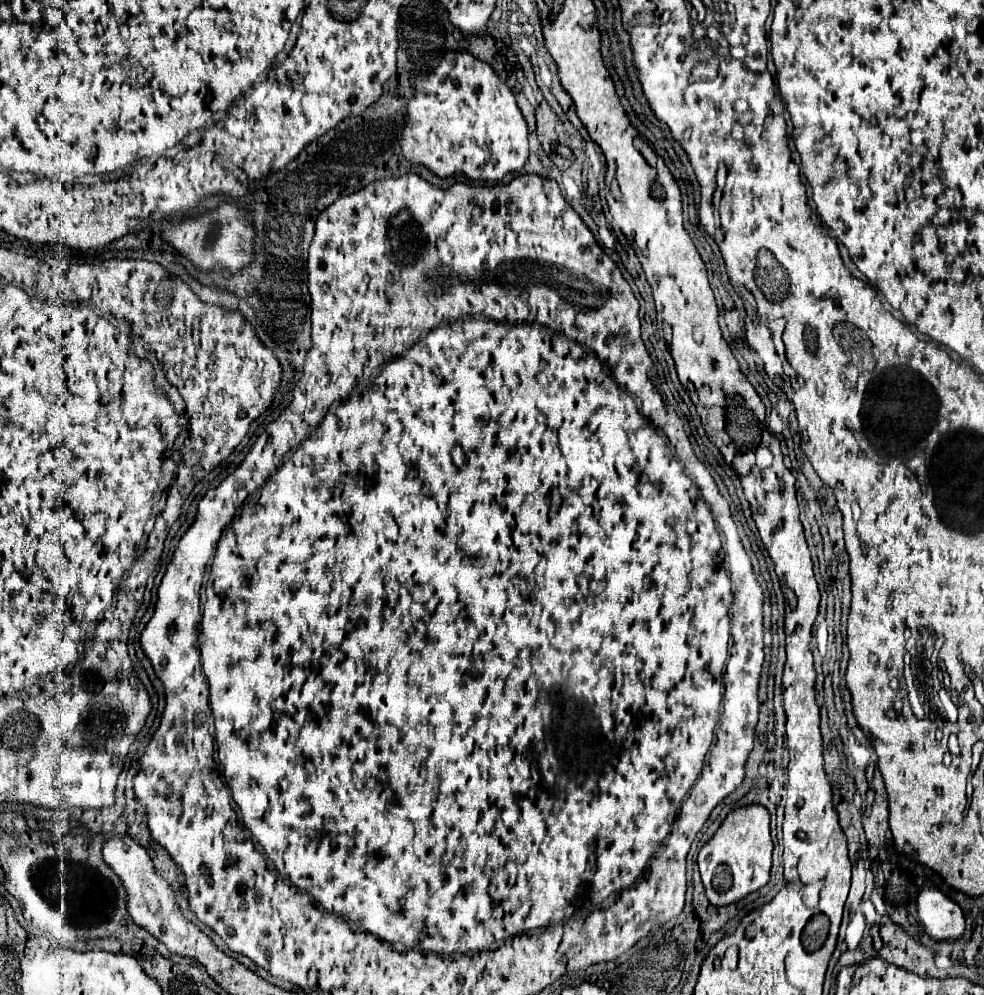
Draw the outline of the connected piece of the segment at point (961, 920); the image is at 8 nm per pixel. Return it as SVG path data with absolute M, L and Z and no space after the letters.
M925 885L915 897L919 919L935 941L955 941L965 931L965 917L961 907L943 895L939 889Z

